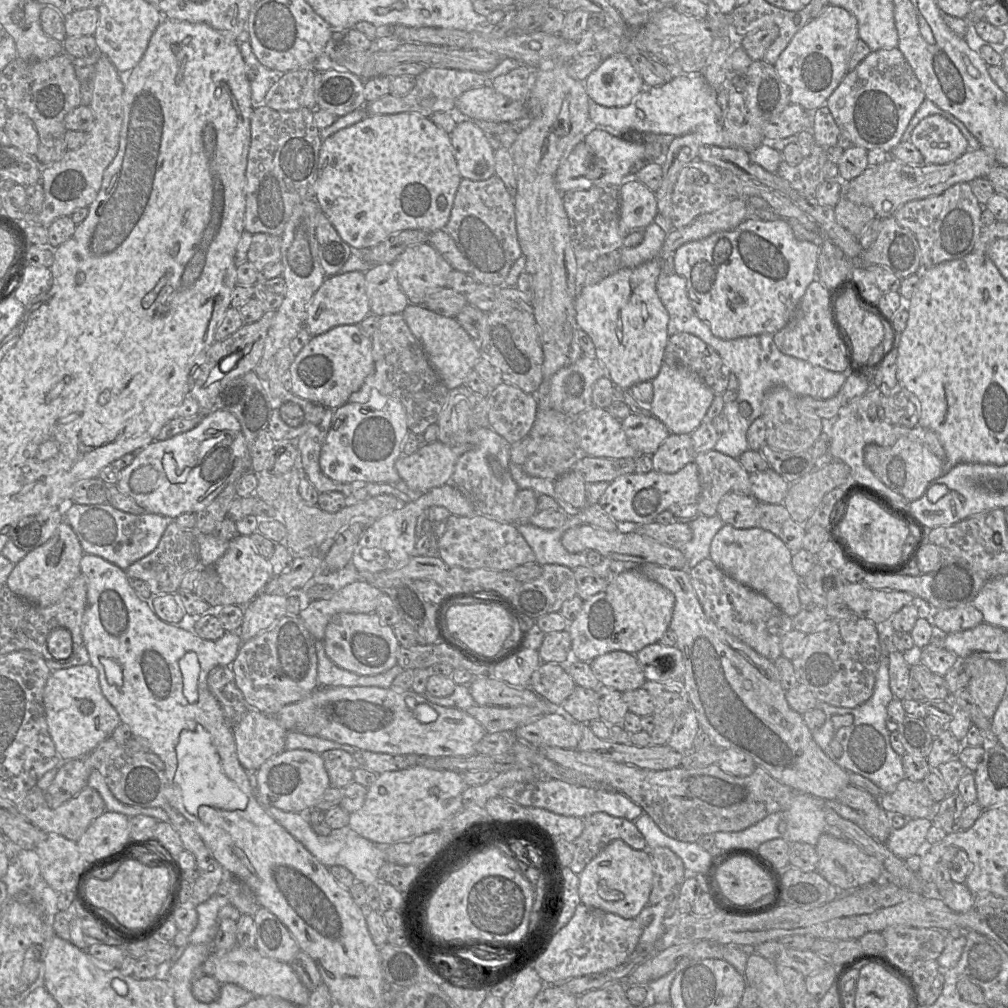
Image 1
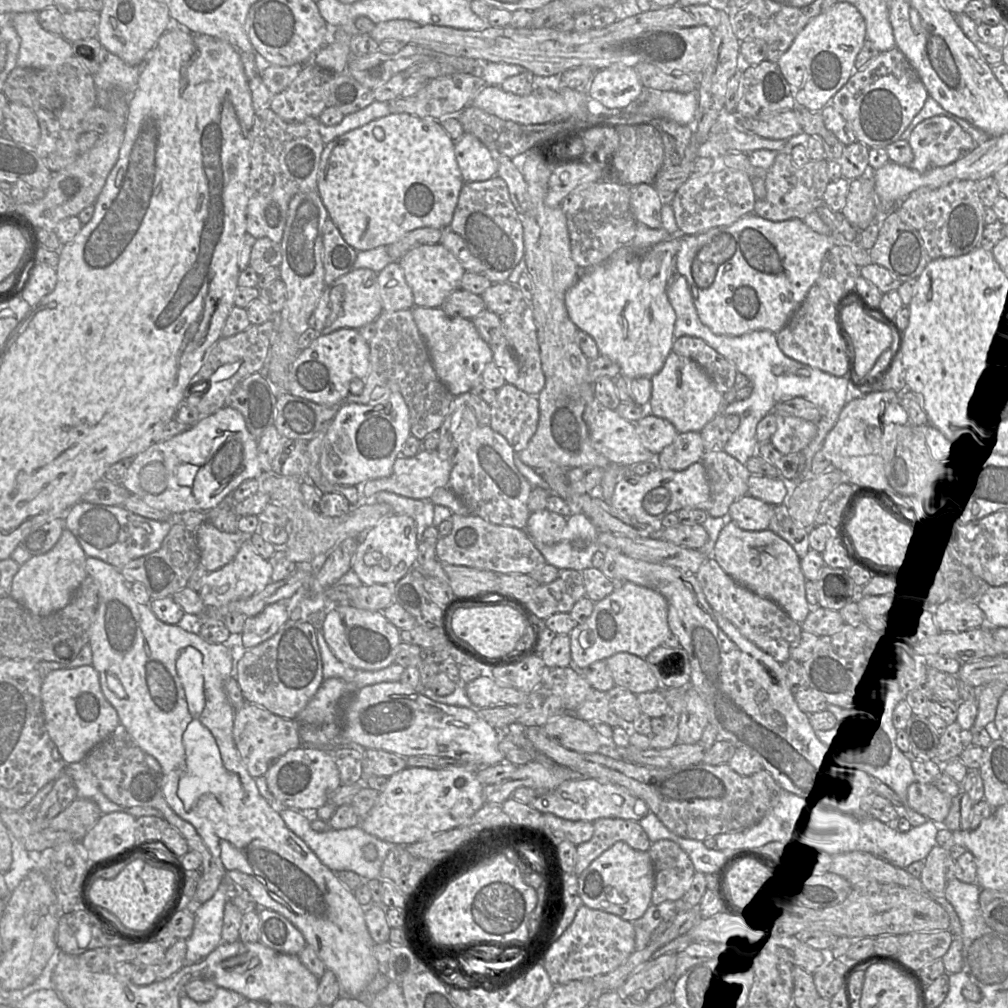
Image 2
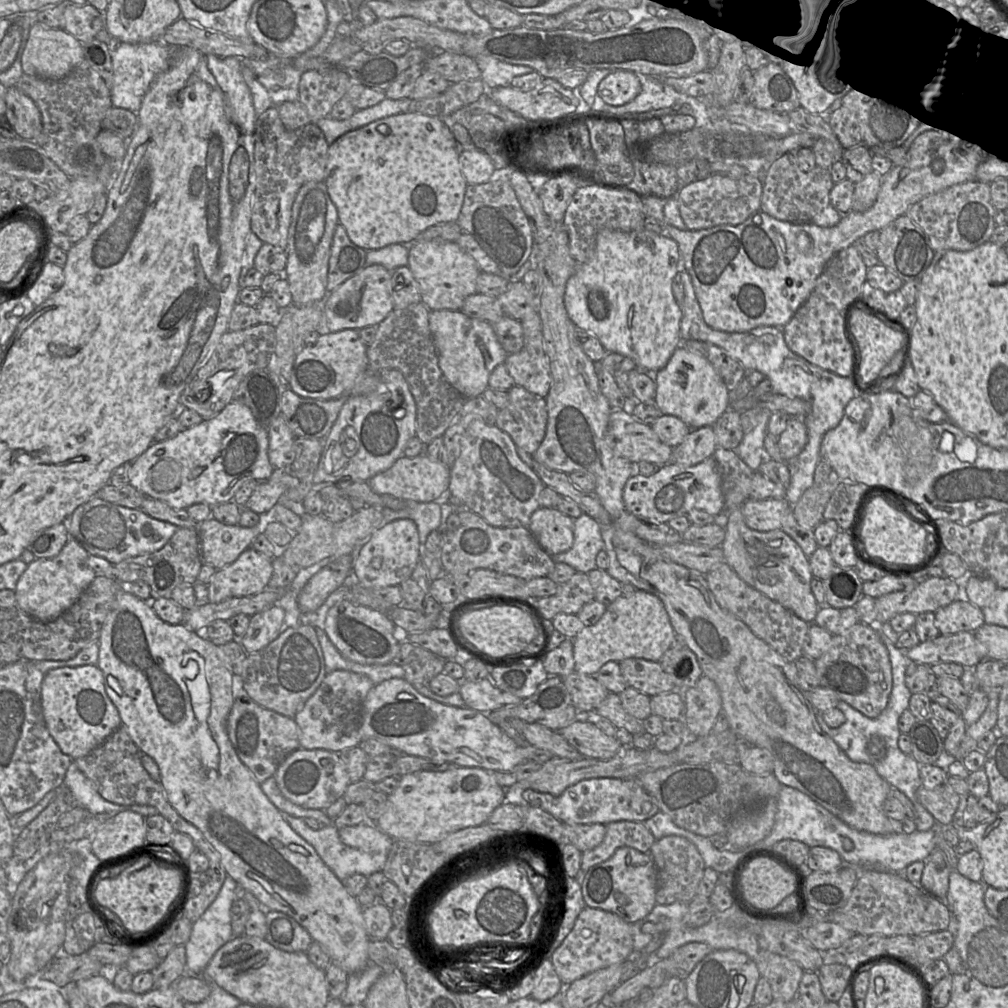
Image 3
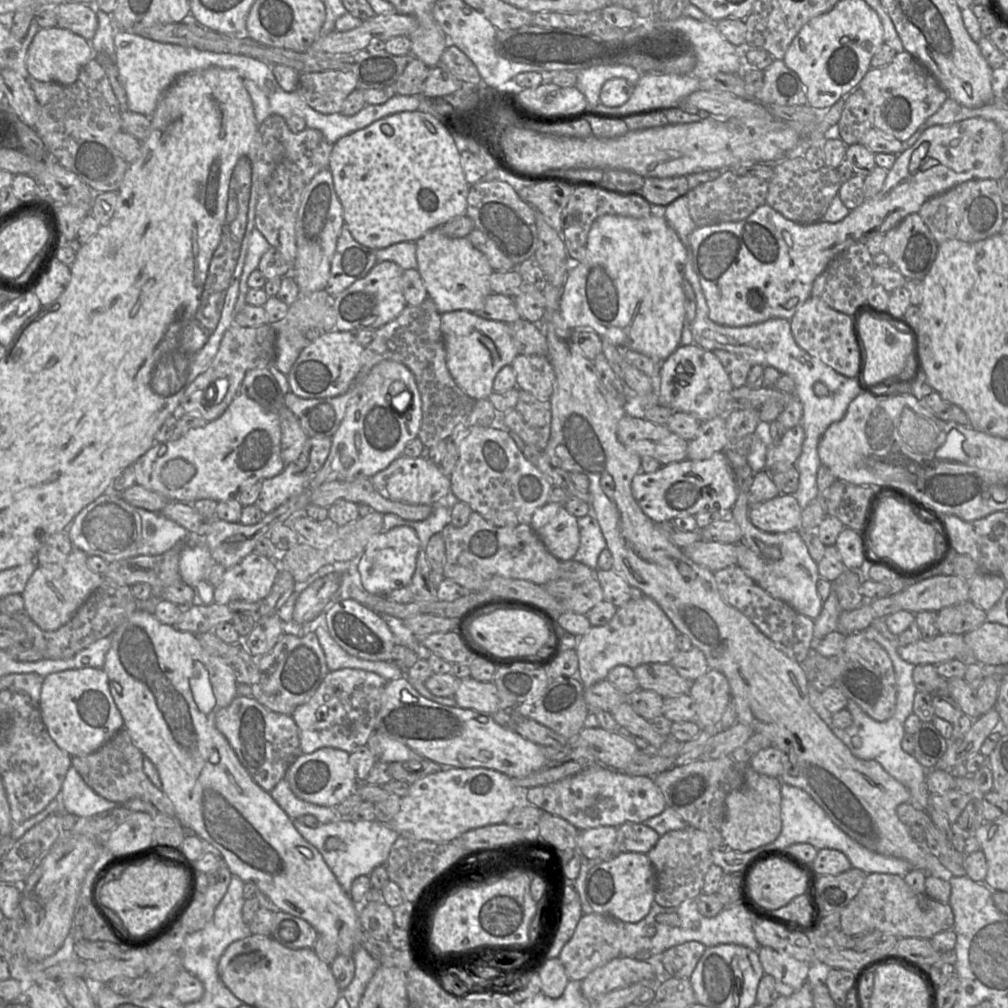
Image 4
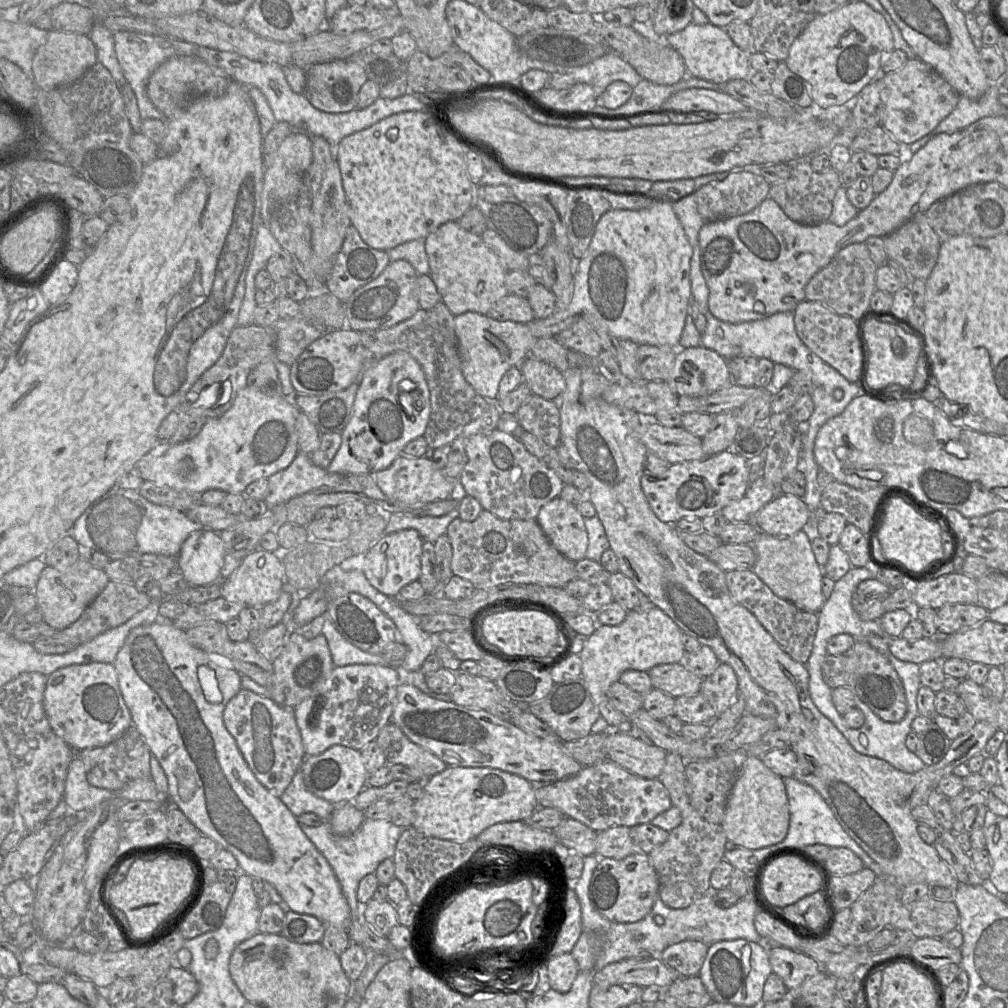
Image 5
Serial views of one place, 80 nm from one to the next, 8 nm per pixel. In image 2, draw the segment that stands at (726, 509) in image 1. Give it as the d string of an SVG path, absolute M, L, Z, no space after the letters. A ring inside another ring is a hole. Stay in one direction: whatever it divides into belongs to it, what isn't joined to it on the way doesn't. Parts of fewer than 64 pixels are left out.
M747 494L731 504L727 519L746 531L767 530L774 507Z

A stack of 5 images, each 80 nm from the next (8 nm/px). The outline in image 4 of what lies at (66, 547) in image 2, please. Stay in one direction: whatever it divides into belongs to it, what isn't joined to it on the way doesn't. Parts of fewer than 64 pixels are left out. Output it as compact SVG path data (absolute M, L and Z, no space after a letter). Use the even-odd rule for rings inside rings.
M73 547L65 562L38 565L31 575L22 592L24 612L42 629L57 630L65 625L101 585L104 576L88 568L87 558L85 552Z

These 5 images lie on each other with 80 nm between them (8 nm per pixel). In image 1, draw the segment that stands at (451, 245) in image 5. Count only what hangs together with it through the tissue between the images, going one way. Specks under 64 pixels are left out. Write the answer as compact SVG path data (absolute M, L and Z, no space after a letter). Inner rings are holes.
M428 242L407 247L392 263L409 303L422 305L428 291L443 288L451 265Z

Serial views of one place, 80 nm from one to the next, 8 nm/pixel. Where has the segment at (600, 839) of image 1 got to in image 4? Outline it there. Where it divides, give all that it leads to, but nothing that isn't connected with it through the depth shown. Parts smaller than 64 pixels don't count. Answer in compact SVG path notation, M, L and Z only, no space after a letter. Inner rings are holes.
M626 822L617 827L617 838L612 855L623 852L647 854L659 839L660 835L645 823Z

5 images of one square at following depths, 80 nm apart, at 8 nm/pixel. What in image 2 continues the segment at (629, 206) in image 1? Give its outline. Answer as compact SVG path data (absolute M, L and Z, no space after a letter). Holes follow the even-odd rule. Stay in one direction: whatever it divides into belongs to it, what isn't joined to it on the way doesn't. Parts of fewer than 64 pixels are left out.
M641 183L632 188L630 205L638 223L650 228L660 228L662 197L651 184Z

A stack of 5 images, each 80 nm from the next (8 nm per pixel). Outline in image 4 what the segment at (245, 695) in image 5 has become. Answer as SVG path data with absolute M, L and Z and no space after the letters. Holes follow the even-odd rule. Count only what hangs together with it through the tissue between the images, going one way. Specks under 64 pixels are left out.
M237 695L228 706L216 713L215 724L227 738L240 762L248 770L254 781L265 791L270 792L284 779L288 768L302 754L299 728L292 715L274 712L259 703L254 697Z

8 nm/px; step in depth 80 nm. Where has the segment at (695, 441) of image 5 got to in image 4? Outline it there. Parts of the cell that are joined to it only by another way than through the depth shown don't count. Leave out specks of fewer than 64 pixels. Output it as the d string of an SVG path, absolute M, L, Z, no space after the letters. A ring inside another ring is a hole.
M626 414L618 422L619 441L639 456L650 456L662 465L687 459L688 441L670 431L665 424L655 424Z

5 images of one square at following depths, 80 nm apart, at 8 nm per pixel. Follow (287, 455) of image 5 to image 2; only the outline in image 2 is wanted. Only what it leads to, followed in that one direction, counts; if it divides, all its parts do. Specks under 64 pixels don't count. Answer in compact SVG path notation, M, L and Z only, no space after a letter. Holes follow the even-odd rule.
M224 406L215 413L201 416L186 431L162 442L154 442L133 458L122 485L132 495L141 498L152 508L181 515L190 510L207 512L248 479L264 474L259 460L257 439L248 431L243 415L232 407Z

